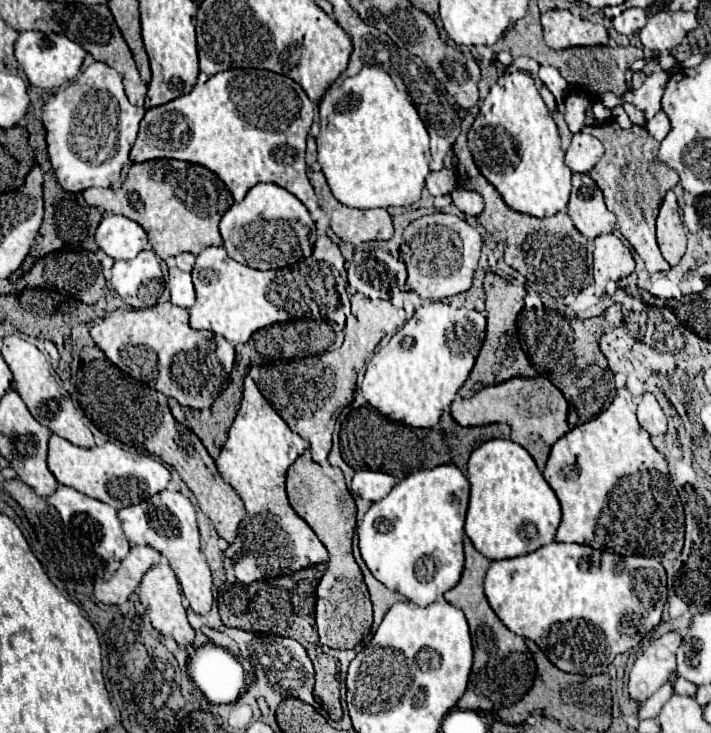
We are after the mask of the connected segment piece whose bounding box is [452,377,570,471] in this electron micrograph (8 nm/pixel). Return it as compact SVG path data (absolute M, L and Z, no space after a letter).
M514 377L508 379L504 383L498 385L490 385L484 387L482 391L478 391L472 399L456 399L452 403L452 417L456 423L460 423L462 427L474 427L474 425L490 425L490 423L508 423L512 427L512 441L522 445L536 461L538 469L542 471L550 453L550 447L570 431L566 417L568 417L568 401L564 399L564 395L546 379L546 377Z

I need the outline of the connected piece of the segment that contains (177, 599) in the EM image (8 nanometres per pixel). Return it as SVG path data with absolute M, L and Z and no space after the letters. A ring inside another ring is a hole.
M166 561L156 563L140 581L138 585L138 597L140 603L146 609L146 615L152 621L152 627L156 631L160 631L162 635L172 637L178 645L190 645L194 641L194 629L190 627L188 619L186 619L186 609L182 605L182 589L178 585L178 579L174 575L174 571L170 569L170 565Z

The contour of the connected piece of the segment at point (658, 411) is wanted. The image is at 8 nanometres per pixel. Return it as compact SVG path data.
M646 393L638 405L638 423L652 435L666 435L669 421L654 395Z

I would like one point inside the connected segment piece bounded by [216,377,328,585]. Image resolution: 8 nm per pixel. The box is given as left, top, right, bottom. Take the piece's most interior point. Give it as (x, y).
(272, 540)

